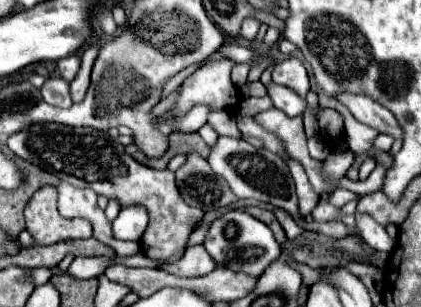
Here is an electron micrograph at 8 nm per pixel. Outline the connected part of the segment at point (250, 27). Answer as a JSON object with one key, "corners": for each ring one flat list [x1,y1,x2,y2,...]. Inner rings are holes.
{"corners":[[247,17,247,19,241,23,241,37,253,41,253,37,255,37,257,31,259,31,259,25,261,25,259,19,255,19,255,17]]}

